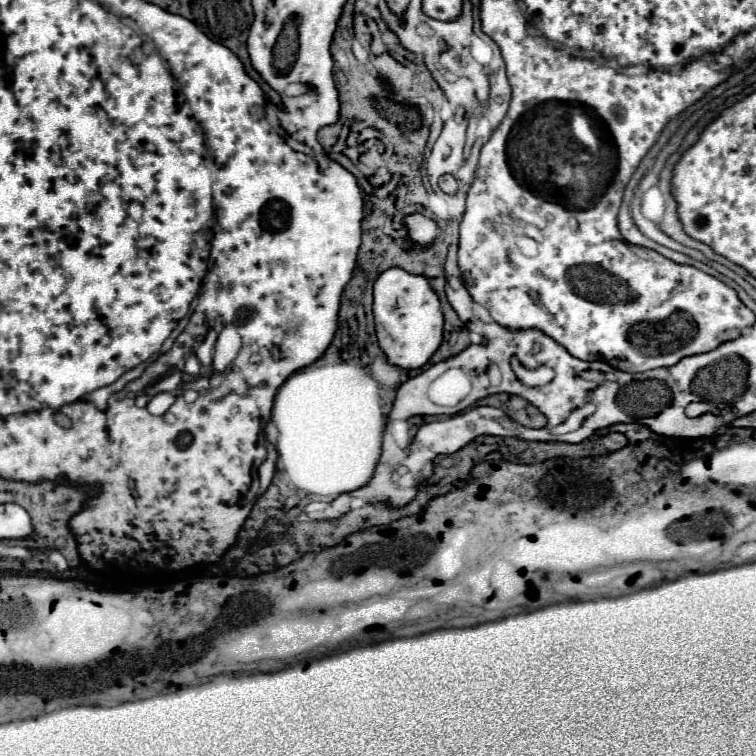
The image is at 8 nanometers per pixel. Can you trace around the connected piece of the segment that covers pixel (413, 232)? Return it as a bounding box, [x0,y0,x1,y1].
[405,214,437,244]

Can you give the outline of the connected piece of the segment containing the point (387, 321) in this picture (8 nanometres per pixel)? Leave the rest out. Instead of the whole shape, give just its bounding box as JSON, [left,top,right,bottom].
[373,268,443,368]

